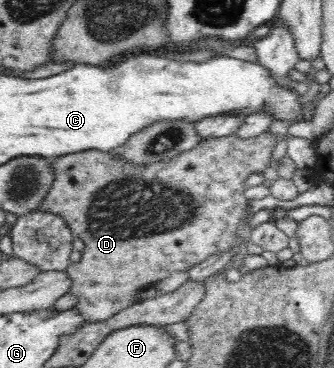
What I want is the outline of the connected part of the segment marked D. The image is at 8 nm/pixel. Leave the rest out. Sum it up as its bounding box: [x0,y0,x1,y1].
[39,130,278,322]

